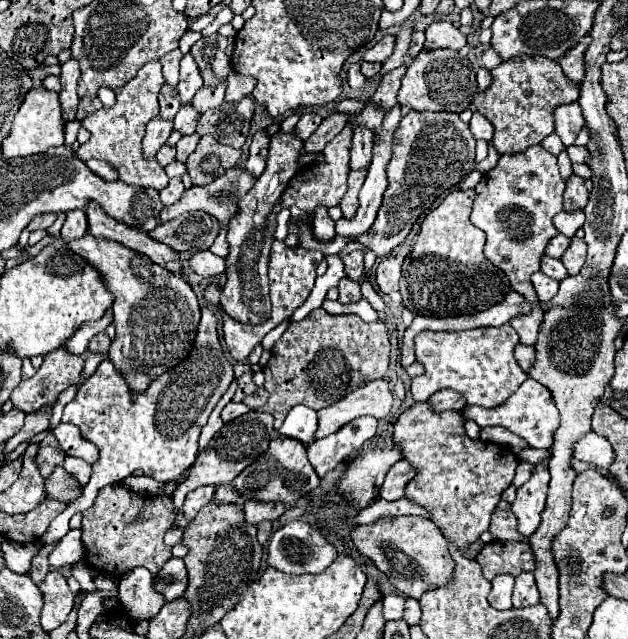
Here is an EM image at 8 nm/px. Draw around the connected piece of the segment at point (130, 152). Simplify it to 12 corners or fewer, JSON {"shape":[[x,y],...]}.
{"shape":[[145,63],[115,105],[83,119],[81,161],[105,159],[129,185],[169,183],[143,157],[145,125],[159,115],[165,79]]}

